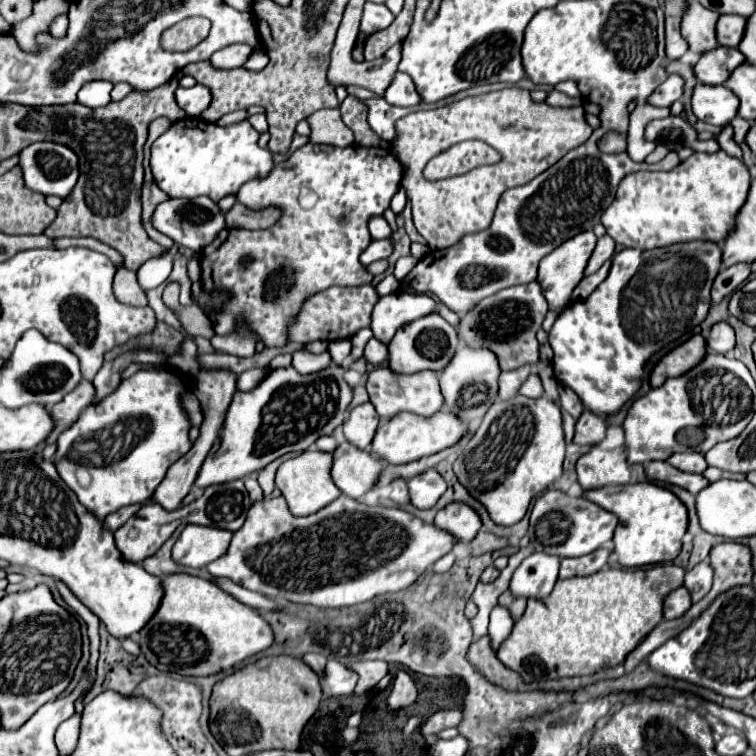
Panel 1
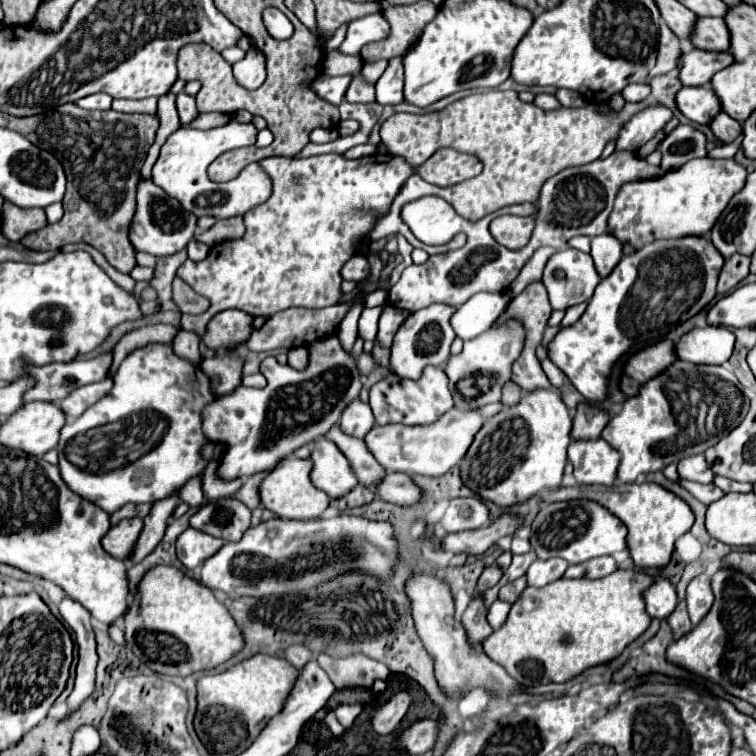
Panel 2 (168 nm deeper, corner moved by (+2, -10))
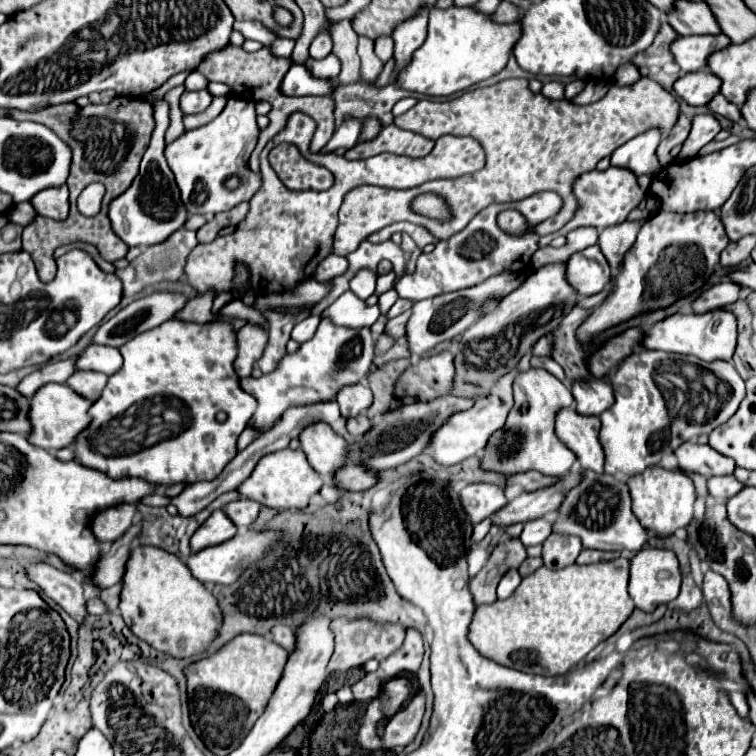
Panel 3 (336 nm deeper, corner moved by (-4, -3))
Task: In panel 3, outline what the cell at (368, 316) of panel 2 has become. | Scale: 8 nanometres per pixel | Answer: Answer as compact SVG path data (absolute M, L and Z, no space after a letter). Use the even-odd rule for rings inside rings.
M388 290L388 292L384 292L382 296L380 296L380 300L378 300L378 306L380 306L380 314L384 316L392 306L394 306L394 302L398 300L398 294L394 292L394 290Z

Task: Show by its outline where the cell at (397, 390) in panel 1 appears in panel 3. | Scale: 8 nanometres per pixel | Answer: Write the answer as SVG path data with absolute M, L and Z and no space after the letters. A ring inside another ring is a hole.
M440 352L440 354L434 354L430 358L420 358L416 362L412 362L398 378L396 386L394 386L394 406L392 410L396 408L402 408L406 404L414 404L414 402L428 402L428 400L436 400L440 396L446 396L448 394L448 388L452 388L452 380L454 380L454 356L450 352Z

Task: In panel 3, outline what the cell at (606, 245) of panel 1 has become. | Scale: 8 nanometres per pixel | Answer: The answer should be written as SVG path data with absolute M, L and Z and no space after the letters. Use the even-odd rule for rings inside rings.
M624 222L624 224L616 224L616 226L608 226L600 232L598 238L598 246L602 250L602 254L606 256L608 264L612 270L618 268L618 264L622 262L624 254L632 248L632 244L636 242L636 234L640 230L640 222Z

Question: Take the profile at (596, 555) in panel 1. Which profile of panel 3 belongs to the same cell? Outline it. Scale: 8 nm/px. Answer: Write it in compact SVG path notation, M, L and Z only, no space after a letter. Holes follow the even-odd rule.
M582 550L578 556L578 564L592 564L592 562L608 562L612 558L618 558L620 552L600 552L600 550Z

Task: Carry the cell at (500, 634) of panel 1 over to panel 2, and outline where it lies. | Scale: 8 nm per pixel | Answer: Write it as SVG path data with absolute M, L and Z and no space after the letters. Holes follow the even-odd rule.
M496 599L488 611L488 621L492 625L492 629L498 629L504 621L506 621L506 615L510 611L510 603L508 601L502 601L502 599Z

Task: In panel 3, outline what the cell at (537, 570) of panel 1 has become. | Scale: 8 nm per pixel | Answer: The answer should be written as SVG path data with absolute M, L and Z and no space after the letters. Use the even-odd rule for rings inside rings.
M550 534L550 538L544 542L544 548L542 548L544 566L552 568L552 570L566 568L566 564L576 562L580 550L582 550L580 538Z

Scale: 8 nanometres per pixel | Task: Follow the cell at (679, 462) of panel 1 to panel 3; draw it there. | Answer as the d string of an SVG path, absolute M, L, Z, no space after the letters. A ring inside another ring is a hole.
M684 442L676 450L676 458L678 458L680 470L696 472L702 476L724 476L724 474L732 474L736 468L732 458L718 454L708 444L698 446L696 442Z

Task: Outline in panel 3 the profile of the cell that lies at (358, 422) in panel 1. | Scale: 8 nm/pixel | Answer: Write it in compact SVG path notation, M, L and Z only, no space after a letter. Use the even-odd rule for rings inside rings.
M354 384L348 388L342 388L336 396L336 402L340 406L340 412L344 418L352 418L358 416L362 412L366 412L372 404L372 392L368 386L364 384Z

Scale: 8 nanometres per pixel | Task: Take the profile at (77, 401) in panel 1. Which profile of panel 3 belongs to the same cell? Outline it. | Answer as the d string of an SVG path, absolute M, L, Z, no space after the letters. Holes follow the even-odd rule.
M76 372L76 374L72 374L72 376L68 378L66 384L68 384L76 394L84 396L86 400L96 402L98 396L100 396L100 392L102 392L102 388L106 386L106 380L108 380L108 376L104 376L104 374L100 374L100 372Z

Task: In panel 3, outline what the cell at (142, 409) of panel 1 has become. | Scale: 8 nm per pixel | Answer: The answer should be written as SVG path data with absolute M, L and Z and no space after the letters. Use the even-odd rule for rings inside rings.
M168 320L126 342L120 354L124 356L122 368L108 378L102 396L88 410L92 422L72 442L74 460L114 480L142 478L164 488L176 482L194 484L220 476L224 466L236 456L236 438L256 410L256 400L240 388L240 378L232 368L236 358L236 336L232 326L228 322L194 324ZM218 410L228 414L226 424L216 422L214 416Z

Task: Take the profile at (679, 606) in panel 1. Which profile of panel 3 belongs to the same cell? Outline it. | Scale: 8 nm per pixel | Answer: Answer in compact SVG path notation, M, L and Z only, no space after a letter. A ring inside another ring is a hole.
M646 548L646 550L640 550L630 560L630 586L628 586L628 592L634 600L634 604L644 612L654 612L656 606L676 600L676 596L680 594L680 582L682 580L680 580L680 570L678 570L678 558L670 550Z

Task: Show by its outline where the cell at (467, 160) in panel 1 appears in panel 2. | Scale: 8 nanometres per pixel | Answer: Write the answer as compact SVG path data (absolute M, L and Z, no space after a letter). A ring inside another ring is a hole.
M438 149L426 163L412 167L406 159L394 155L370 155L360 159L344 159L342 155L316 155L308 159L300 157L266 157L258 163L272 179L272 195L262 207L254 207L244 215L246 233L240 239L222 241L214 245L206 259L192 261L186 259L178 277L186 281L196 293L210 299L210 309L200 315L182 313L182 329L194 331L196 335L204 335L206 323L212 315L224 309L242 309L252 317L268 315L288 309L288 307L308 307L322 309L328 305L336 305L342 297L340 293L340 269L342 265L356 253L362 237L374 225L374 219L390 207L392 199L398 195L402 185L410 179L410 175L418 173L425 181L439 187L450 187L454 183L462 183L470 177L476 177L482 171L482 163L478 157L468 153L458 153L456 149Z

